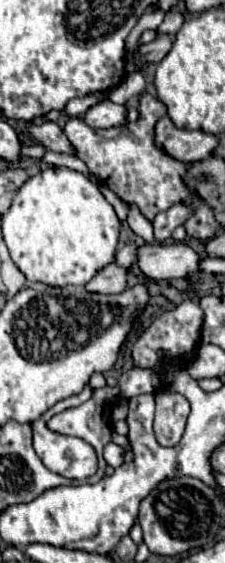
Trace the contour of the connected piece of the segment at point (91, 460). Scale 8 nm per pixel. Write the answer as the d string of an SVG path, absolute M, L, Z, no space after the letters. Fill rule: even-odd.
M86 386L80 394L76 394L76 396L72 396L72 398L66 398L66 400L58 402L54 408L50 408L48 412L44 412L44 414L42 414L36 422L32 422L32 430L34 430L34 436L36 436L36 440L34 440L34 450L36 454L48 470L56 472L56 474L60 474L60 476L64 476L64 478L72 478L72 480L86 480L88 476L96 474L96 470L98 470L96 452L94 452L94 448L92 448L90 444L80 438L66 436L51 431L47 427L46 422L48 422L54 414L58 414L58 412L62 412L62 410L68 410L68 408L74 408L74 406L78 406L78 404L86 402L90 396L92 396L92 388L90 388L90 386Z

